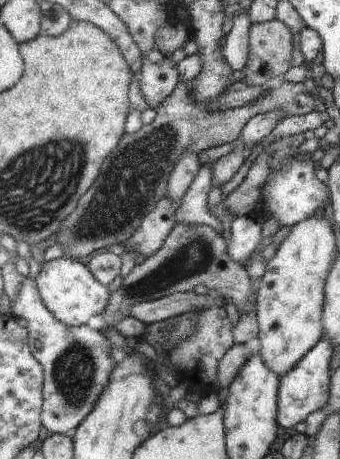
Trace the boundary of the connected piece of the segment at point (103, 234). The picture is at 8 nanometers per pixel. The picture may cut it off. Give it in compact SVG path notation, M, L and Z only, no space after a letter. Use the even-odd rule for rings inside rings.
M179 82L175 93L165 101L161 109L157 110L158 115L152 124L145 124L139 131L123 135L118 149L106 159L102 174L99 175L95 185L83 196L77 211L67 218L65 227L58 233L58 242L63 247L64 257L85 259L97 249L107 249L112 245L127 243L133 233L143 225L145 217L153 213L159 201L167 196L170 175L175 171L175 165L181 161L185 153L199 154L207 149L226 148L229 143L240 139L244 127L259 113L276 111L280 112L283 118L292 115L307 115L315 110L316 102L315 97L307 91L305 82L284 82L267 92L265 99L259 101L257 105L253 103L249 107L231 108L223 113L209 113L195 103L189 91L189 84Z

